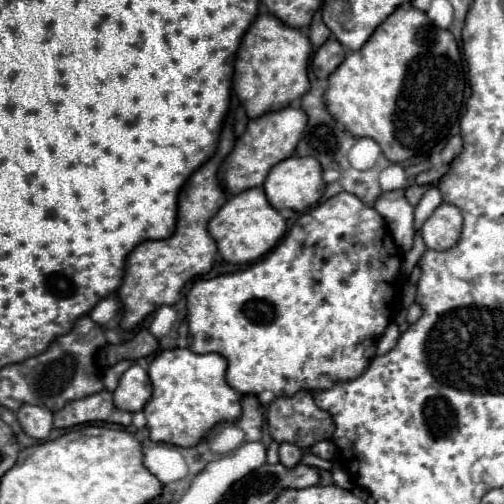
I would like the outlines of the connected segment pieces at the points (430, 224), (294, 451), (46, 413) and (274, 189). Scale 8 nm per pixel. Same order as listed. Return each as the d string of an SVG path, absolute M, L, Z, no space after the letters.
M442 203L426 219L420 235L422 235L428 249L446 251L454 243L458 243L460 231L462 231L462 213L460 213L460 209L456 205Z
M280 443L280 463L286 467L298 465L302 459L302 449L296 447L294 443Z
M22 405L16 413L20 427L34 439L46 439L52 429L52 411L38 405Z
M288 157L282 163L274 165L270 169L270 175L266 177L264 191L270 201L270 205L278 211L282 209L294 209L294 211L304 211L312 205L318 203L324 191L324 179L322 179L322 167L318 159L314 157Z

